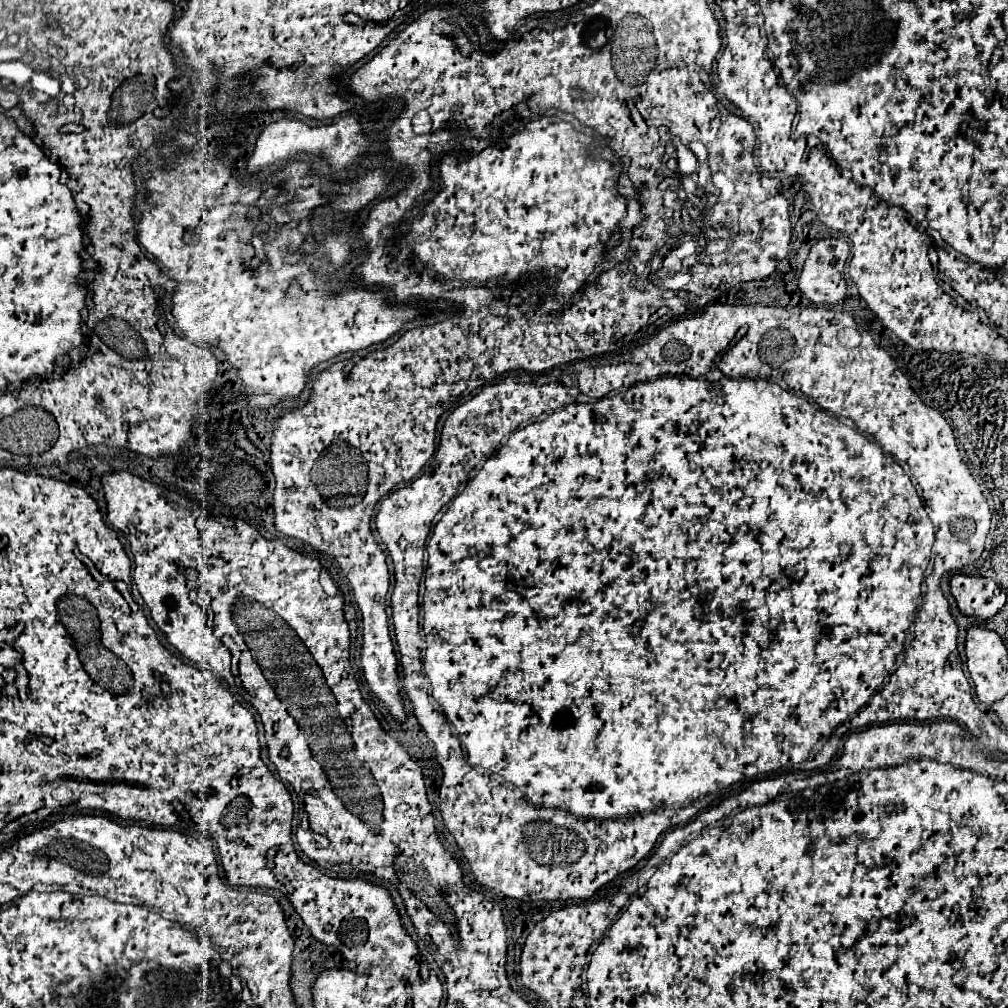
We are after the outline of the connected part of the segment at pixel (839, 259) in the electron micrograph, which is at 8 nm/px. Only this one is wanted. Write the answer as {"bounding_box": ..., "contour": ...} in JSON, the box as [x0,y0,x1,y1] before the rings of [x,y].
{"bounding_box":[797,239,849,305],"contour":[[[843,239],[817,241],[797,279],[801,293],[815,305],[835,305],[845,299],[845,261],[849,245]]]}

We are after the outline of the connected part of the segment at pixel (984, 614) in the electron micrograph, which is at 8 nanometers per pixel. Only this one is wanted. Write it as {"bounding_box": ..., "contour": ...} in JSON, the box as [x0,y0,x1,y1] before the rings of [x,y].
{"bounding_box":[949,573,1005,621],"contour":[[[959,573],[951,577],[949,587],[959,611],[979,621],[997,615],[997,611],[1005,605],[1005,593],[1001,593],[999,585],[987,577],[969,577]]]}

